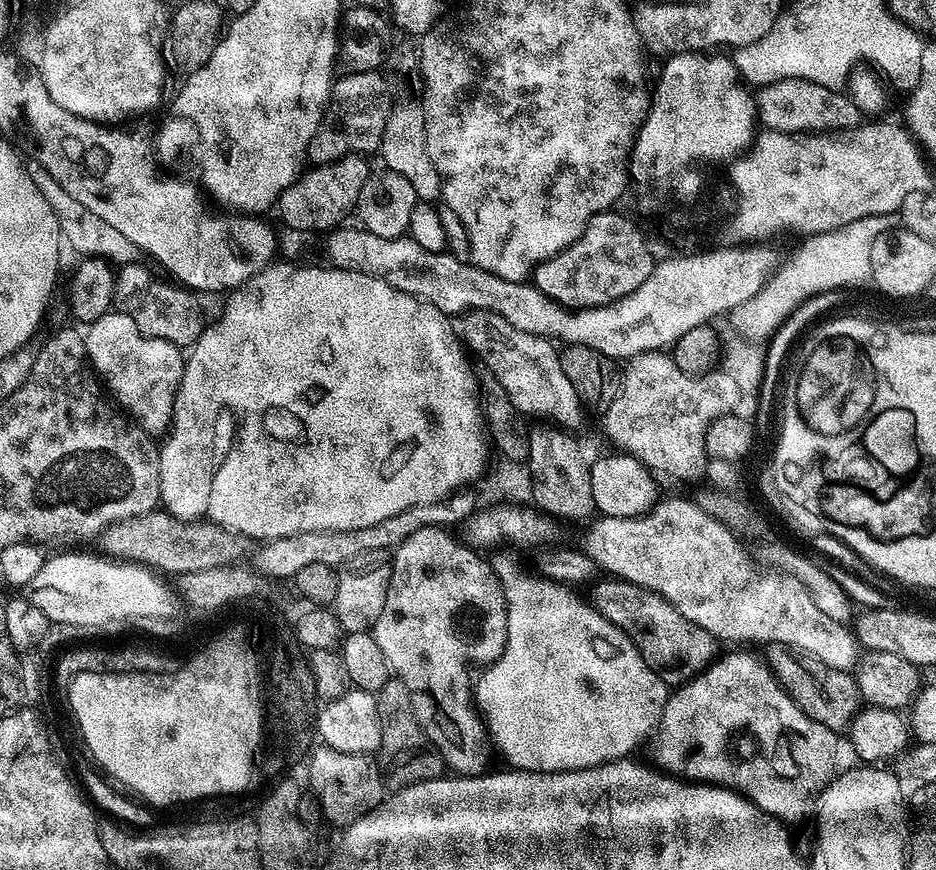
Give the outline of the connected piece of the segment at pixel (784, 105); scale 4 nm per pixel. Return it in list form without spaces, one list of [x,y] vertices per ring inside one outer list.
[[[786,77],[761,87],[756,99],[756,108],[759,121],[769,132],[835,134],[849,132],[862,122],[862,110],[851,95],[809,80],[800,80],[798,77]]]

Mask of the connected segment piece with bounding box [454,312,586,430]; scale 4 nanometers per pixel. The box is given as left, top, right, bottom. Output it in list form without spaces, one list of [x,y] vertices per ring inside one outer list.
[[[465,312],[455,321],[454,328],[467,351],[471,355],[473,352],[481,360],[479,363],[502,382],[502,390],[510,394],[510,402],[521,417],[553,420],[560,430],[574,430],[570,428],[583,422],[586,409],[562,371],[557,345],[547,336],[526,334],[493,312]]]

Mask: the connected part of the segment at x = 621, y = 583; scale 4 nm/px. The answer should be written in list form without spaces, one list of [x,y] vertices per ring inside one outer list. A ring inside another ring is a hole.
[[[603,579],[595,581],[596,589],[590,597],[592,607],[632,639],[646,666],[650,666],[668,685],[676,686],[685,680],[691,680],[701,669],[717,659],[716,637],[678,614],[670,601],[663,600],[657,592],[651,592],[649,588],[632,584],[628,580]]]

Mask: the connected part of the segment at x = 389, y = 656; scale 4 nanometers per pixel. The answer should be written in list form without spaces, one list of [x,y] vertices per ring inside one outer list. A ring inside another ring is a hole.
[[[430,527],[415,530],[414,534],[410,534],[408,538],[395,547],[394,555],[391,557],[392,573],[390,574],[390,590],[386,590],[386,606],[382,606],[382,614],[378,614],[378,622],[370,631],[372,637],[378,642],[382,654],[386,654],[386,662],[389,669],[397,679],[406,682],[406,690],[410,690],[412,695],[414,714],[418,718],[422,730],[430,738],[432,745],[440,751],[440,757],[443,758],[445,765],[453,773],[462,776],[478,776],[489,767],[487,764],[490,741],[484,723],[474,705],[474,692],[470,687],[470,676],[468,680],[468,664],[487,666],[504,652],[504,647],[508,641],[508,601],[504,599],[504,585],[501,577],[497,573],[496,576],[492,573],[491,566],[479,556],[481,553],[467,543],[461,542],[459,544],[450,533],[452,532],[447,527]]]

